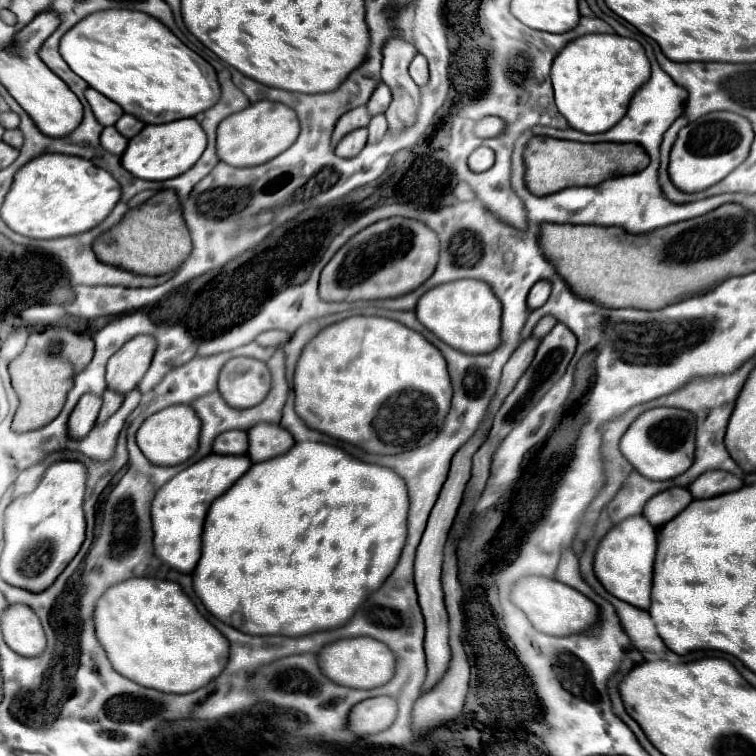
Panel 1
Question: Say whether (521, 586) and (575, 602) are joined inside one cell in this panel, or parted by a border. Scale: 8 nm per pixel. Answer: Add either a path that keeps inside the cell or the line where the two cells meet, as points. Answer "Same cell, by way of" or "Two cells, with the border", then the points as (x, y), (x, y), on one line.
Same cell, by way of (547, 607)

